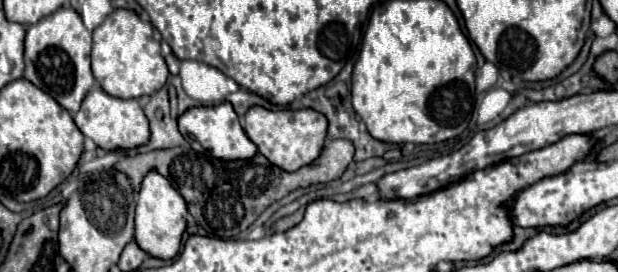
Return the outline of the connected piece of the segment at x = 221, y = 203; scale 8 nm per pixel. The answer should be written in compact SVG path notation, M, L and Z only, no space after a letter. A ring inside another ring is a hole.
M332 140L326 144L322 156L314 160L314 164L300 168L298 172L282 172L280 168L270 164L262 154L256 154L250 160L222 162L206 154L198 154L190 146L178 146L138 156L124 156L114 164L114 170L124 172L130 178L134 192L140 190L144 176L156 170L172 182L172 186L186 200L188 212L208 234L216 238L234 238L236 234L248 230L248 226L276 200L284 198L296 188L308 188L312 184L326 184L338 180L350 162L354 162L352 142Z

